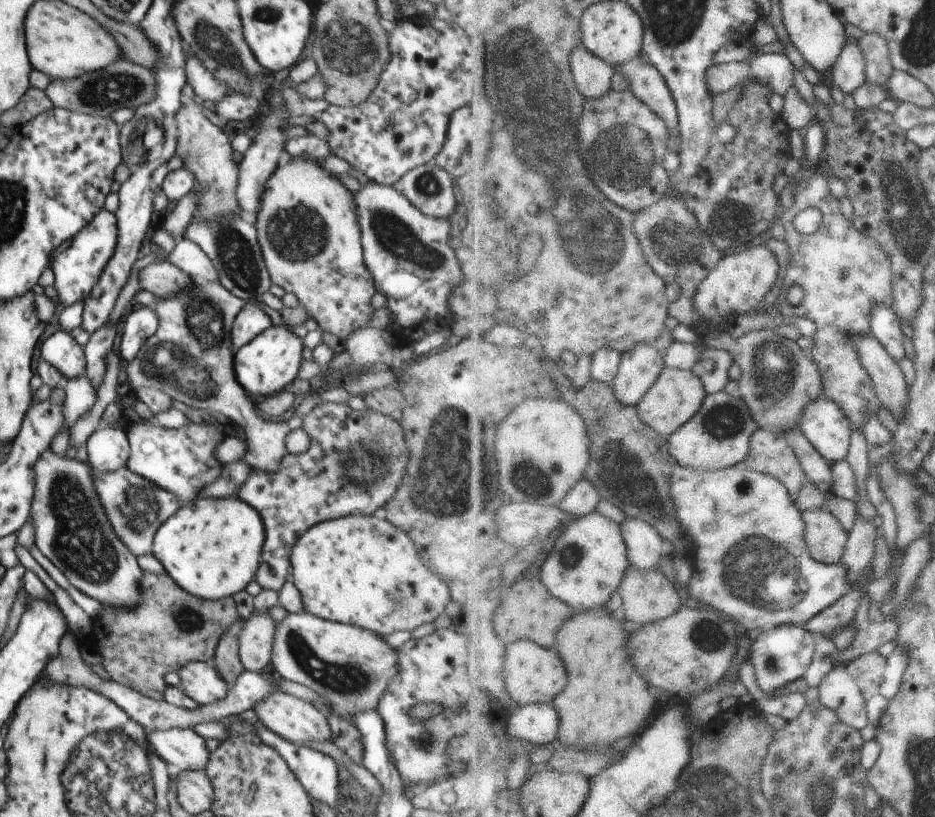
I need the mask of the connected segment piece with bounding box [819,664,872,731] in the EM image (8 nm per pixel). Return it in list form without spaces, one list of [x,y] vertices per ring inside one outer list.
[[[838,664],[820,684],[820,701],[834,710],[842,723],[857,730],[864,730],[872,720],[869,719],[869,701],[864,698],[856,678],[849,674],[849,666]]]

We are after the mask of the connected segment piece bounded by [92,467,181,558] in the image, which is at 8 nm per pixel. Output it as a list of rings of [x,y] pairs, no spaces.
[[[127,467],[118,468],[114,472],[93,470],[92,480],[106,518],[126,548],[136,558],[142,554],[152,554],[153,539],[158,528],[181,508],[178,498],[172,492],[159,488],[154,482],[131,472]]]

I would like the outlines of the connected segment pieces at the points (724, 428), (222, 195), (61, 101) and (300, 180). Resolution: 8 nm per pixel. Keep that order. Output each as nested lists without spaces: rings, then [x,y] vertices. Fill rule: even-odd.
[[[726,390],[710,394],[694,420],[671,437],[671,454],[675,463],[702,470],[723,470],[744,464],[750,454],[750,442],[761,424],[754,419],[750,404],[742,396]]]
[[[198,98],[190,100],[189,105],[180,106],[176,112],[177,128],[176,154],[182,158],[184,167],[196,176],[195,192],[198,192],[198,216],[204,222],[218,222],[222,216],[240,214],[235,191],[238,182],[238,163],[227,134],[214,126],[203,113],[204,105]]]
[[[122,58],[108,64],[106,68],[86,72],[79,78],[52,79],[44,92],[50,98],[53,107],[93,116],[111,117],[120,108],[136,109],[152,102],[156,98],[156,80],[149,69]]]
[[[304,156],[284,157],[264,186],[254,226],[272,283],[282,287],[286,293],[294,294],[322,332],[331,333],[344,343],[352,332],[368,327],[375,311],[371,299],[376,286],[372,274],[364,264],[354,196],[338,178],[319,166],[316,159]]]

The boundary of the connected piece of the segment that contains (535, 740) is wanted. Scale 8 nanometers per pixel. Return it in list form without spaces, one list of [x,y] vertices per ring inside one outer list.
[[[537,703],[522,707],[512,715],[507,740],[520,738],[537,747],[550,746],[559,739],[561,715],[553,703]]]

